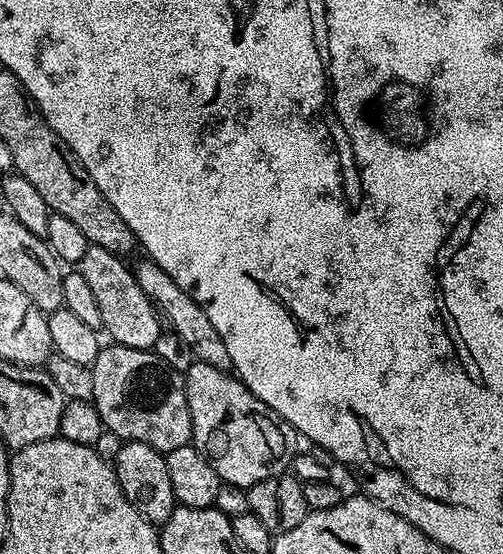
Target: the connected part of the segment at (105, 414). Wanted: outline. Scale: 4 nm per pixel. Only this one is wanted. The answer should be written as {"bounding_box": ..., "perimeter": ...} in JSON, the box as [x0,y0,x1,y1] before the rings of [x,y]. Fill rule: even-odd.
{"bounding_box":[90,343,192,454],"perimeter":[[[109,343],[101,347],[90,367],[94,378],[91,401],[107,431],[118,434],[121,441],[146,442],[146,446],[165,454],[190,443],[192,419],[184,377],[166,366],[155,351]]]}

